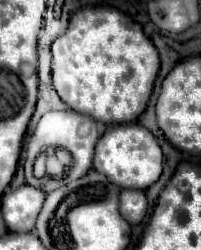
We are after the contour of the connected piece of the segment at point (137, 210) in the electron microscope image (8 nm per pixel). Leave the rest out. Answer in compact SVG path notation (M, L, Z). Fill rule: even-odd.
M122 190L120 192L120 214L130 224L140 224L146 214L146 194L144 190Z

